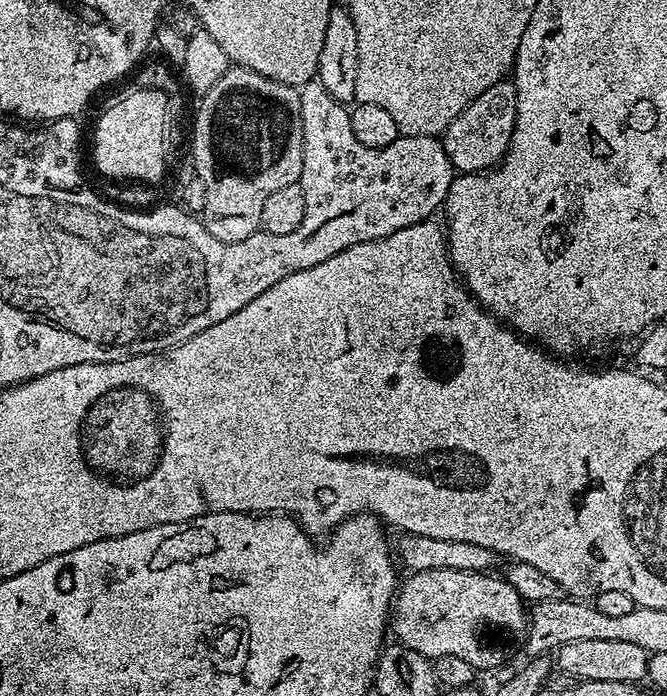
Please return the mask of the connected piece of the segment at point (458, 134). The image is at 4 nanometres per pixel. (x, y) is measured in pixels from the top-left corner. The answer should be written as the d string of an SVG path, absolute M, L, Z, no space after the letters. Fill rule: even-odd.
M510 80L500 81L475 99L442 133L440 141L453 169L461 175L473 175L495 167L508 152L516 122L516 88Z

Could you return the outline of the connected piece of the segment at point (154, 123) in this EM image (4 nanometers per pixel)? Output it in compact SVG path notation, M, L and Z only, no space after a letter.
M149 86L137 87L137 92L121 98L112 104L96 120L96 129L92 132L92 160L96 168L104 176L112 180L137 180L140 184L156 184L164 176L166 165L163 155L164 143L168 141L173 113L168 113L170 96Z

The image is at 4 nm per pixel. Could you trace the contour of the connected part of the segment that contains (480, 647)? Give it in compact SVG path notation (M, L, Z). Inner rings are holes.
M456 570L411 573L409 580L399 585L390 613L395 643L422 654L430 662L457 660L480 672L502 667L512 651L525 643L530 616L514 588L492 575Z

